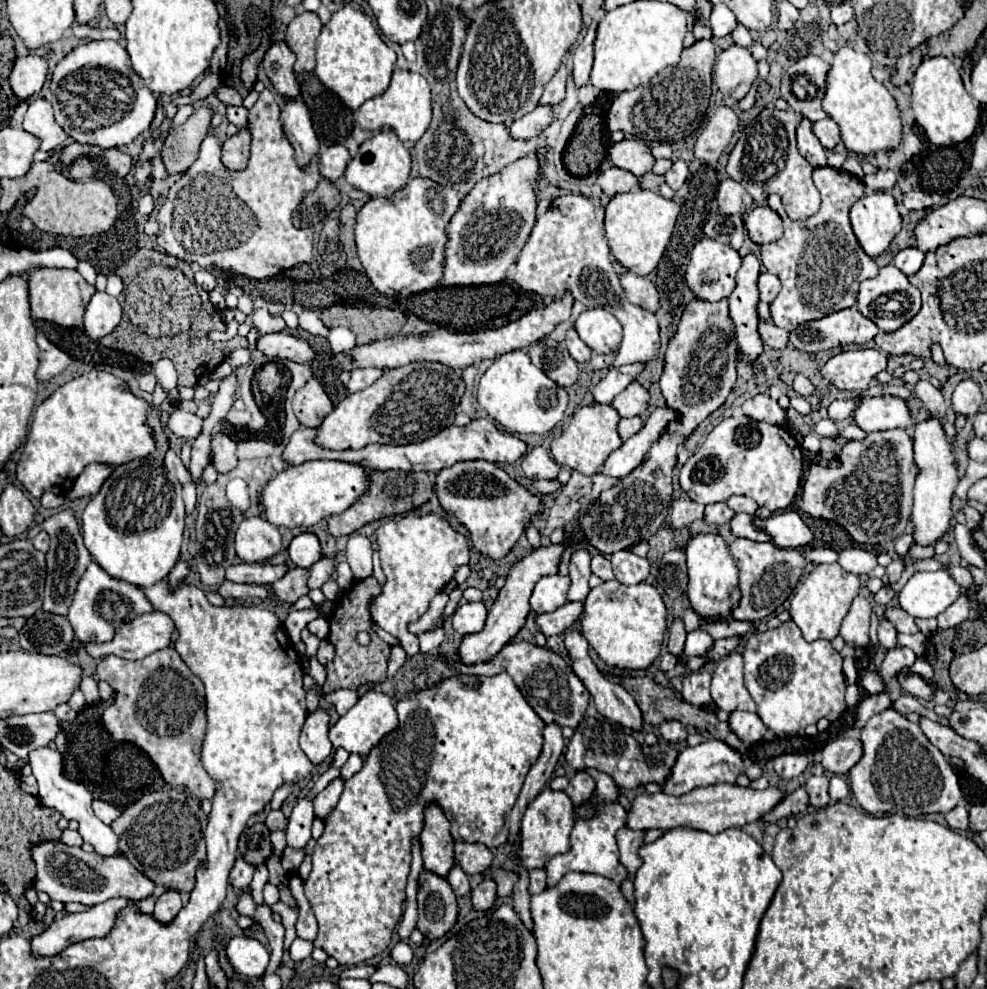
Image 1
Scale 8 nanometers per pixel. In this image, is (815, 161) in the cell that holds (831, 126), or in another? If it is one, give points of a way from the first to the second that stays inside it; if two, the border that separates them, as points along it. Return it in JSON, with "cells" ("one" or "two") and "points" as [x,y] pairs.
{"cells":"two","points":[[813,124],[814,135],[816,135],[816,137],[818,137],[818,139],[820,140],[820,143],[827,150],[830,151]]}

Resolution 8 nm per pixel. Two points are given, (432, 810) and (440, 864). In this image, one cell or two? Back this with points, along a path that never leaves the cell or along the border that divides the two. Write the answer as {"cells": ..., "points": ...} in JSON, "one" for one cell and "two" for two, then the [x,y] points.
{"cells":"one","points":[[442,862]]}

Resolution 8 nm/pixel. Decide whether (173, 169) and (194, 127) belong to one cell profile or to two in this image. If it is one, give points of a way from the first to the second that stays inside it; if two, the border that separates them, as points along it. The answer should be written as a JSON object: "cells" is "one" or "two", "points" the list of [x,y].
{"cells":"one","points":[[184,150]]}

